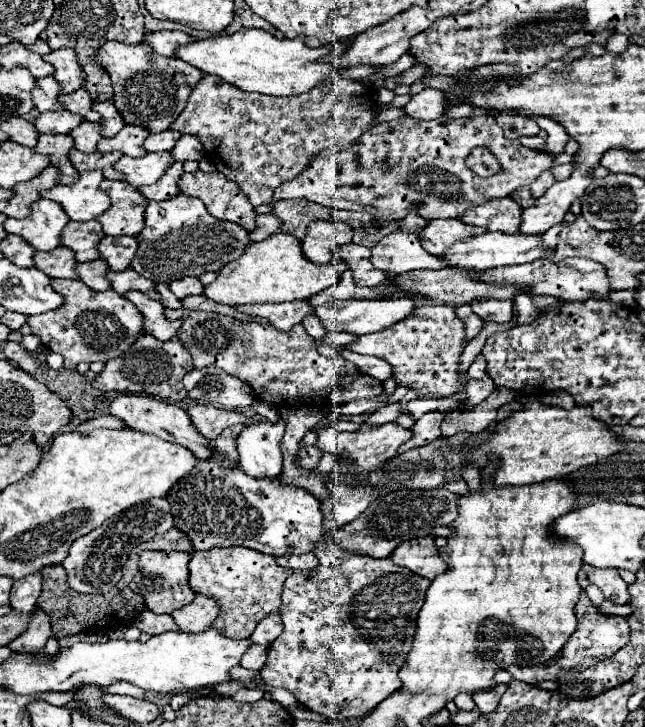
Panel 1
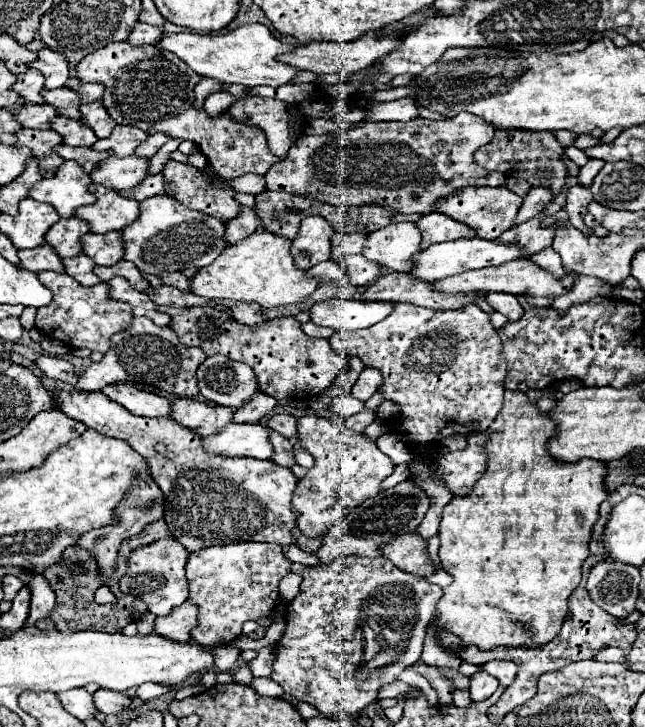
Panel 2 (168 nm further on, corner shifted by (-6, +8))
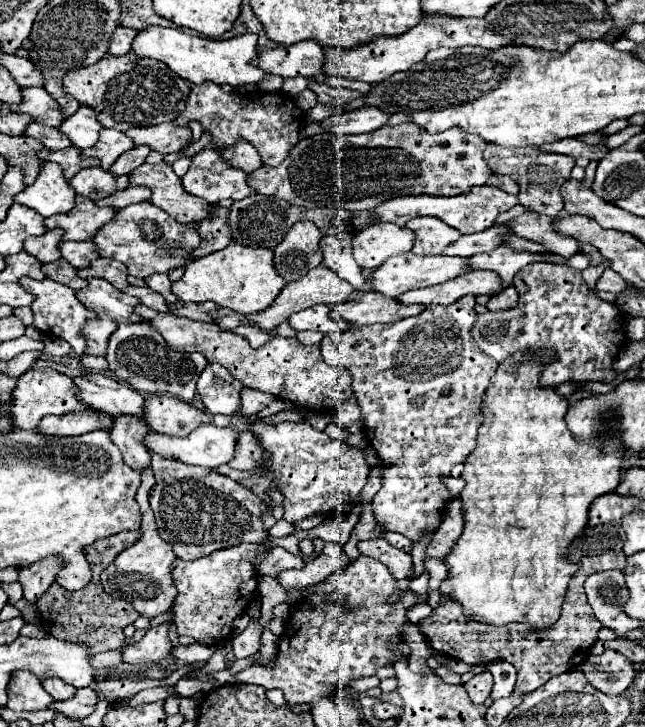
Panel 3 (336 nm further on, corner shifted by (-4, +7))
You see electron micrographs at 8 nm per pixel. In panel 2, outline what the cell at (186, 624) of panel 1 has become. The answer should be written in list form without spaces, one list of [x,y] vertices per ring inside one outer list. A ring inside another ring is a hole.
[[[184,602],[174,608],[168,616],[156,618],[156,634],[172,638],[172,640],[190,640],[190,630],[198,624],[198,606],[192,602]]]

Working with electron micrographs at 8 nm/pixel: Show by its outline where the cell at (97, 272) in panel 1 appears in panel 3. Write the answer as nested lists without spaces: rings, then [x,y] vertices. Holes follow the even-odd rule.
[[[64,259],[46,263],[46,265],[44,265],[44,275],[46,275],[48,279],[52,279],[52,281],[58,281],[58,283],[64,283],[64,285],[72,287],[74,291],[86,287],[86,279],[80,279],[80,277],[78,277],[78,271],[76,271],[74,267],[70,267]]]

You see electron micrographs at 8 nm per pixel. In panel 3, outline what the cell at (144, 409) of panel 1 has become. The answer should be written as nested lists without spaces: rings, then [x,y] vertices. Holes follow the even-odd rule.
[[[82,373],[74,379],[74,387],[80,391],[80,397],[84,403],[88,403],[88,407],[104,411],[112,417],[120,413],[144,413],[144,395],[126,385],[120,385],[106,375]]]

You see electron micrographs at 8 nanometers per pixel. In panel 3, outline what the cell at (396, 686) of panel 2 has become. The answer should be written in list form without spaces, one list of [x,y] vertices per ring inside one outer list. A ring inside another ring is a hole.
[[[372,675],[372,677],[360,677],[360,679],[354,679],[354,681],[348,683],[348,687],[360,693],[360,691],[366,691],[366,689],[370,689],[370,687],[376,687],[378,683],[380,683],[380,679],[378,679],[376,675]]]

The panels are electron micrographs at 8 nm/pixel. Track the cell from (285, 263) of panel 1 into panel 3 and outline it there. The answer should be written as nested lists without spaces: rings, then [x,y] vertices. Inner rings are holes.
[[[230,243],[222,251],[190,261],[186,265],[184,277],[172,283],[172,293],[184,303],[214,301],[220,307],[248,315],[248,313],[258,313],[266,309],[278,297],[284,285],[286,281],[274,269],[274,253],[270,249],[242,247],[242,245]]]

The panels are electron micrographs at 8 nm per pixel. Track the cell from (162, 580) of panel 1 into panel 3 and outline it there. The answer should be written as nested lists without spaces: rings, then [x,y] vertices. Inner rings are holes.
[[[146,467],[144,473],[142,473],[142,483],[138,487],[138,493],[136,493],[136,501],[140,505],[140,513],[142,513],[142,535],[140,539],[124,549],[100,575],[100,581],[102,581],[102,587],[108,595],[116,597],[116,599],[126,599],[128,603],[134,605],[134,609],[144,615],[144,617],[156,617],[164,611],[168,611],[174,603],[174,597],[176,597],[176,587],[174,587],[174,581],[172,581],[172,563],[176,559],[172,547],[160,539],[158,531],[156,531],[156,523],[154,523],[154,515],[152,515],[152,509],[150,509],[150,503],[148,503],[148,497],[150,497],[150,489],[156,485],[156,479],[152,475],[152,469]]]

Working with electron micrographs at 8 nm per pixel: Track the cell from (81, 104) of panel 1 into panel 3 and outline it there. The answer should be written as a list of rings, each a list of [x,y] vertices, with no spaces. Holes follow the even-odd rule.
[[[24,87],[22,95],[24,99],[16,107],[16,113],[32,115],[32,121],[46,127],[60,127],[62,111],[56,103],[52,103],[52,97],[42,87]]]

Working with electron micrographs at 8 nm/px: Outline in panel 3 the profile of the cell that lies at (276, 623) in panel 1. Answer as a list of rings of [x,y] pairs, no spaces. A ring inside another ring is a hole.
[[[250,619],[250,625],[240,635],[236,635],[232,639],[232,653],[234,653],[234,657],[242,659],[242,657],[250,657],[250,655],[258,653],[260,647],[262,647],[262,641],[260,641],[262,631],[264,631],[262,625],[258,621]]]

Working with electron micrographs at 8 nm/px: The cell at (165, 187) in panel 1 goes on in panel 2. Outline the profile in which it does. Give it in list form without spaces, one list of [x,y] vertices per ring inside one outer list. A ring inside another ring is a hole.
[[[154,174],[154,176],[148,176],[144,182],[140,182],[136,188],[132,188],[130,192],[126,192],[126,196],[142,202],[150,196],[156,196],[156,194],[164,194],[164,178],[162,174]]]

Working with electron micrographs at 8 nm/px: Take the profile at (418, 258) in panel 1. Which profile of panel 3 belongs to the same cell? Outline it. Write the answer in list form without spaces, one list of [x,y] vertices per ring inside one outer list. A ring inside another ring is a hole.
[[[374,223],[354,235],[354,259],[362,269],[376,269],[388,257],[410,251],[414,237],[416,235],[406,227],[398,227],[394,223]]]

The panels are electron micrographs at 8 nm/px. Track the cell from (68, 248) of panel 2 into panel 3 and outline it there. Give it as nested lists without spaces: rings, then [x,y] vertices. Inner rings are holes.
[[[52,229],[46,231],[40,237],[28,237],[24,241],[24,251],[36,259],[40,259],[40,263],[52,263],[56,259],[60,259],[60,251],[58,251],[58,243],[60,243],[62,233]]]

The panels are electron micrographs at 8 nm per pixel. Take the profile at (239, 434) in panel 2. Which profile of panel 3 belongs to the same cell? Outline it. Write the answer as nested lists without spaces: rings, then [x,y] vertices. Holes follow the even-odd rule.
[[[206,423],[206,425],[200,425],[198,429],[194,429],[188,437],[168,437],[168,435],[160,435],[160,433],[148,433],[142,443],[148,451],[152,453],[158,453],[162,455],[164,459],[176,459],[176,461],[182,461],[182,463],[188,463],[188,465],[200,465],[200,467],[218,467],[218,465],[224,465],[232,459],[234,455],[234,445],[236,445],[236,431],[232,429],[222,429],[222,427],[216,427],[212,423]]]

